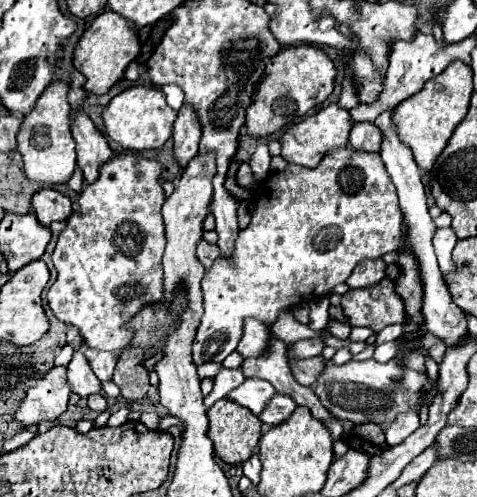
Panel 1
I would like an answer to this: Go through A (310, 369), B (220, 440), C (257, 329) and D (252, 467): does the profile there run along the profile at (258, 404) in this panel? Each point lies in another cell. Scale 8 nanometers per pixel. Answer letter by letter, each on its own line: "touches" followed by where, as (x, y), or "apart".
A: apart
B: touches (243, 406)
C: apart
D: apart

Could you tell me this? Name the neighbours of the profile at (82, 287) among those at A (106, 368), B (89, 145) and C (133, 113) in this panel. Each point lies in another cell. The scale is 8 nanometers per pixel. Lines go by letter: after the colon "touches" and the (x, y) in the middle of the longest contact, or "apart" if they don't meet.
A: touches (101, 350)
B: touches (99, 168)
C: touches (133, 152)

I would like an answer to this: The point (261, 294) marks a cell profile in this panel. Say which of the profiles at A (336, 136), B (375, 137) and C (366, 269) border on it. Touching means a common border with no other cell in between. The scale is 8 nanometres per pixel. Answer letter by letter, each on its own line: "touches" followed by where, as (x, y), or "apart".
A: touches (320, 161)
B: touches (362, 149)
C: touches (359, 262)

